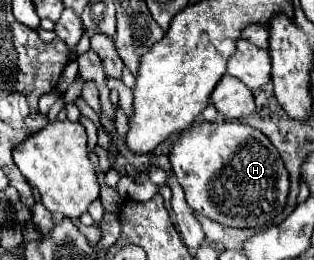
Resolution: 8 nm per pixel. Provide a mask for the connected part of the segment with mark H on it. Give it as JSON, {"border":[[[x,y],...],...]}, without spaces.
{"border":[[[197,122],[169,150],[187,204],[223,226],[261,228],[279,216],[289,196],[289,172],[269,138],[241,122]]]}

